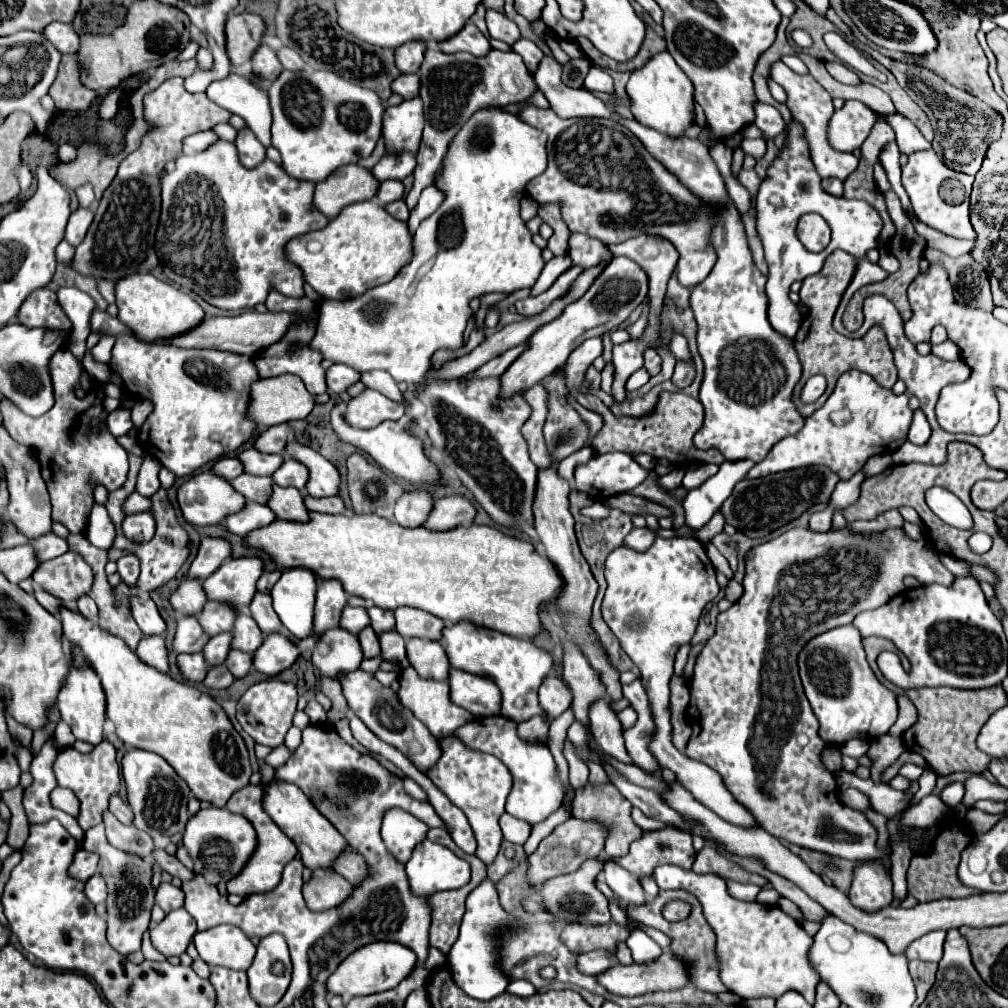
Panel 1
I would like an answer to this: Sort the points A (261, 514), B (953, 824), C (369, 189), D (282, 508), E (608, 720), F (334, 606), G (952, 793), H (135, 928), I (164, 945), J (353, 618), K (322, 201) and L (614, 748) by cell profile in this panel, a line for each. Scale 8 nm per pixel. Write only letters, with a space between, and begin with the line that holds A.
A
B
C K
D
E L
F
G
H
I
J

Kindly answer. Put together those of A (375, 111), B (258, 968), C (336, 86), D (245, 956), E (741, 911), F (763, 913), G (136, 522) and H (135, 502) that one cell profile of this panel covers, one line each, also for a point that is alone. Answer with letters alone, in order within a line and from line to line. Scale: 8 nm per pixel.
A C
B
D
E F
G
H

